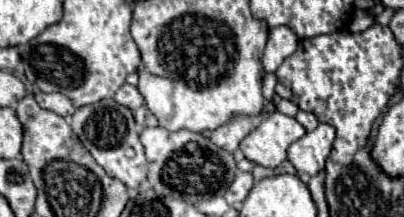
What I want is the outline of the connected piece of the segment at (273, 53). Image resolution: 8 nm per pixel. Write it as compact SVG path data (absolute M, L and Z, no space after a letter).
M286 26L272 28L268 34L264 56L262 56L264 70L276 72L278 66L284 62L284 58L294 54L296 48L298 48L298 36L290 28L286 28Z

